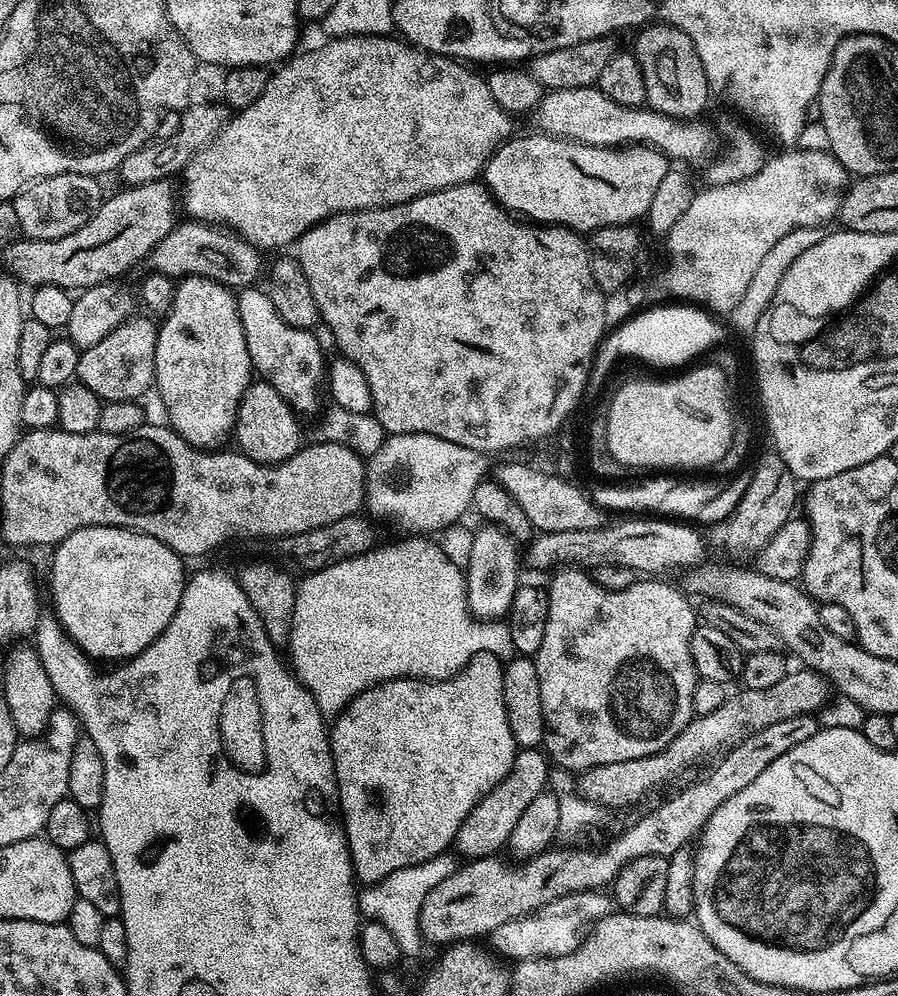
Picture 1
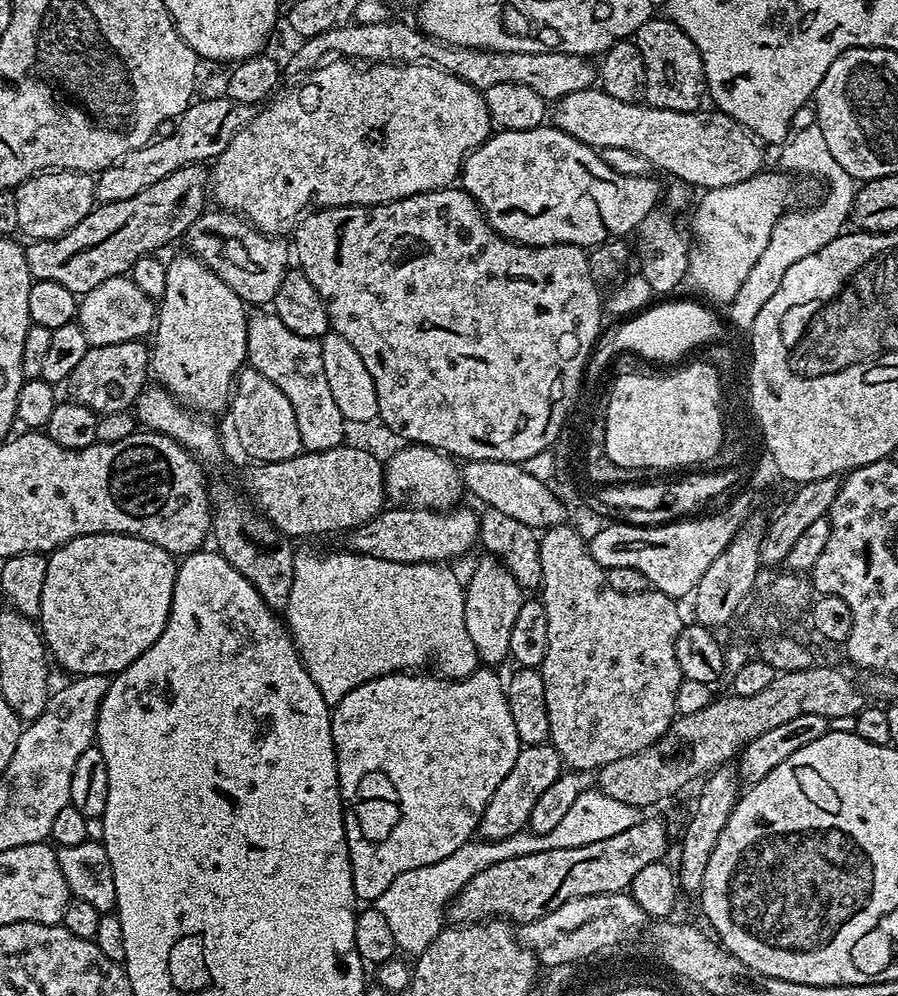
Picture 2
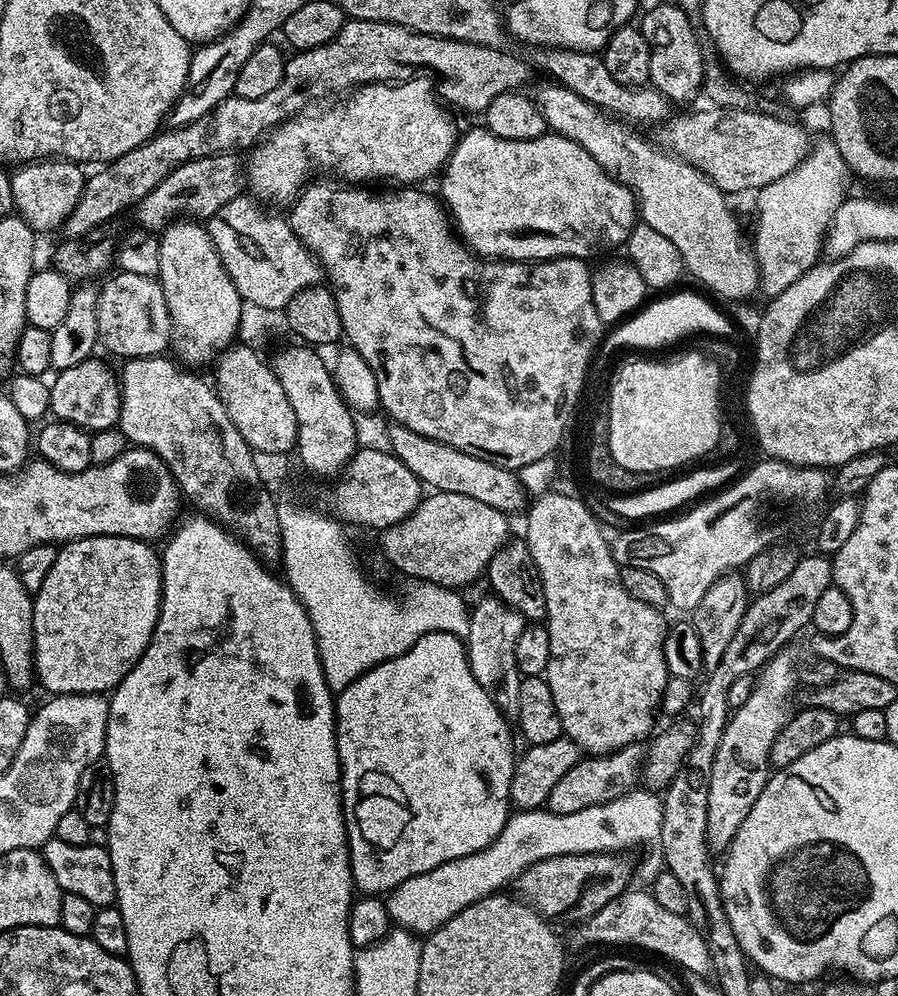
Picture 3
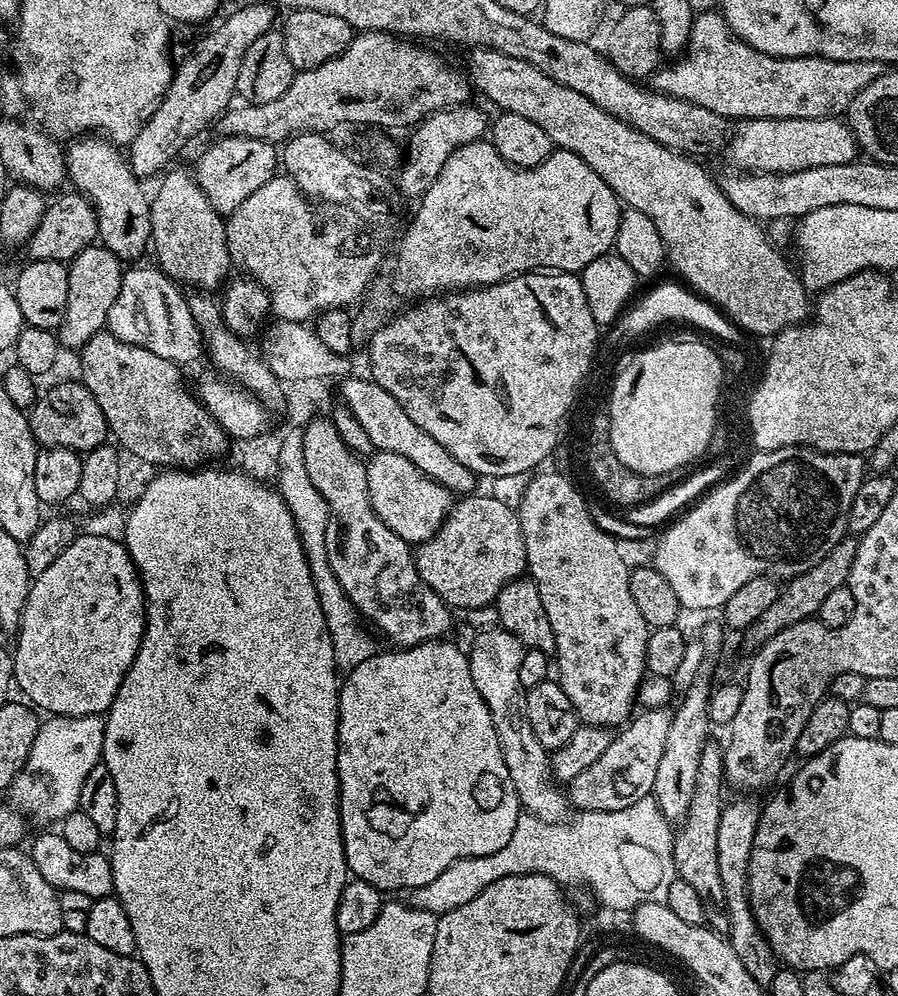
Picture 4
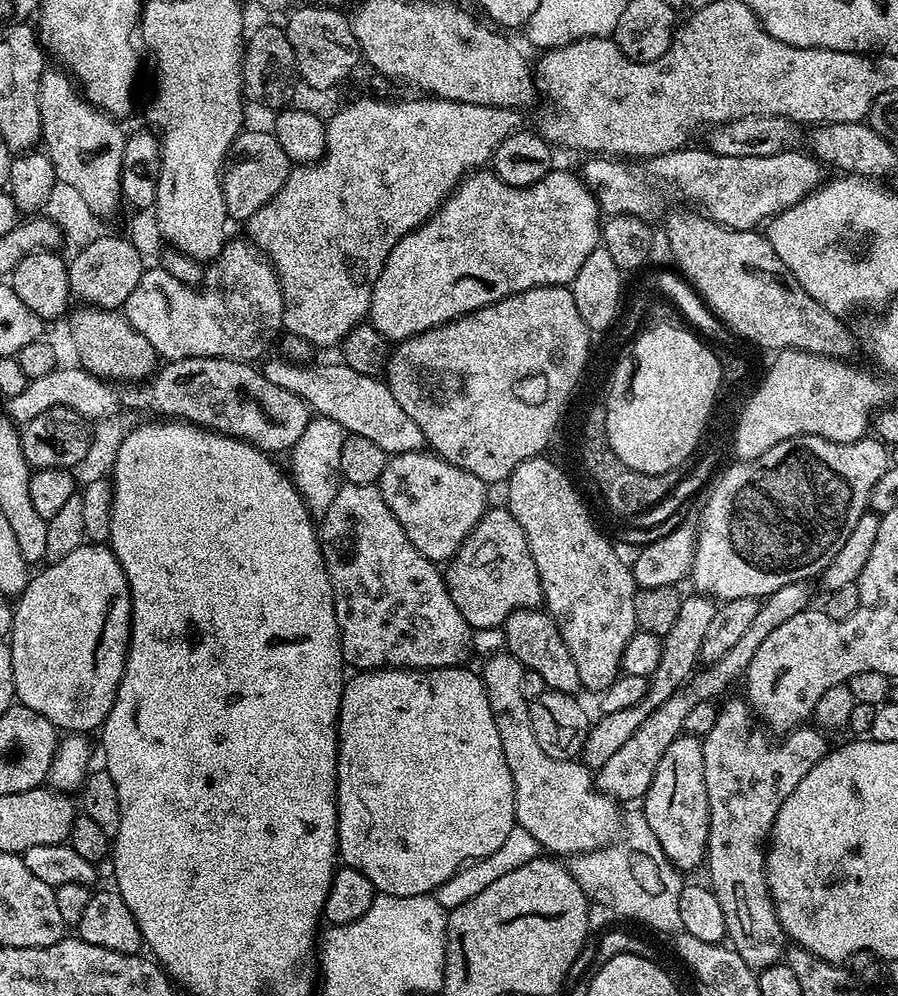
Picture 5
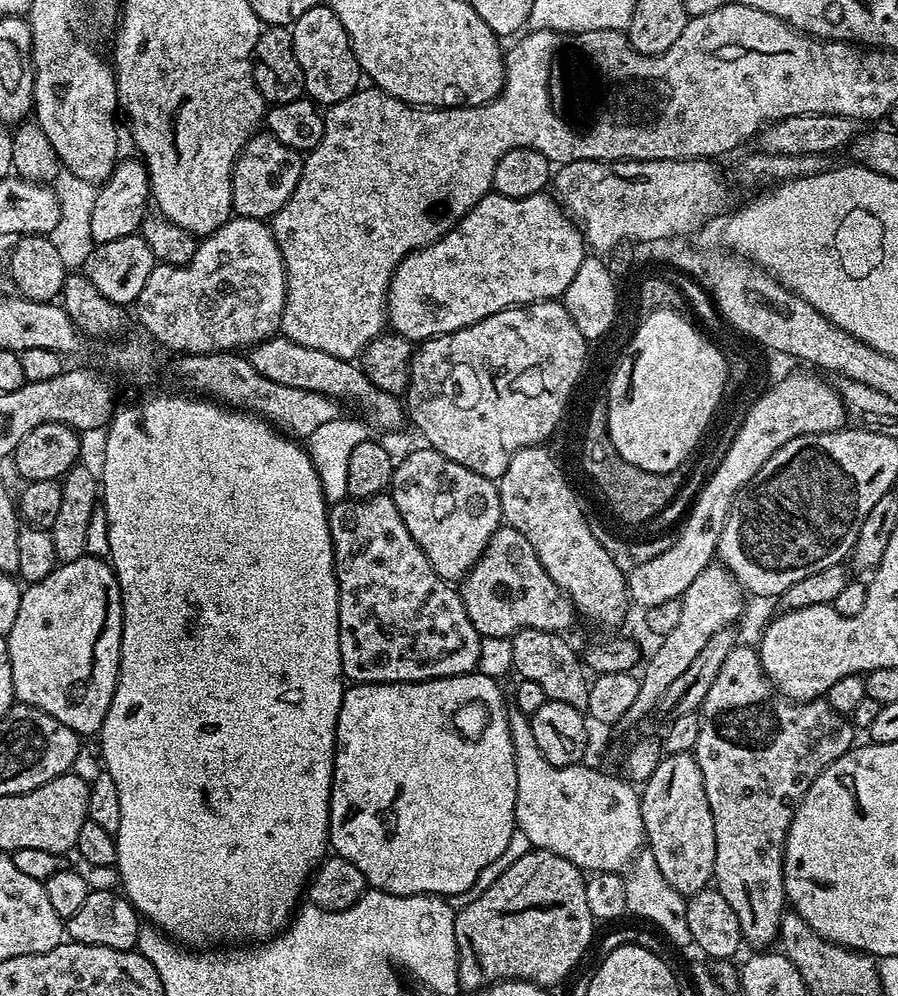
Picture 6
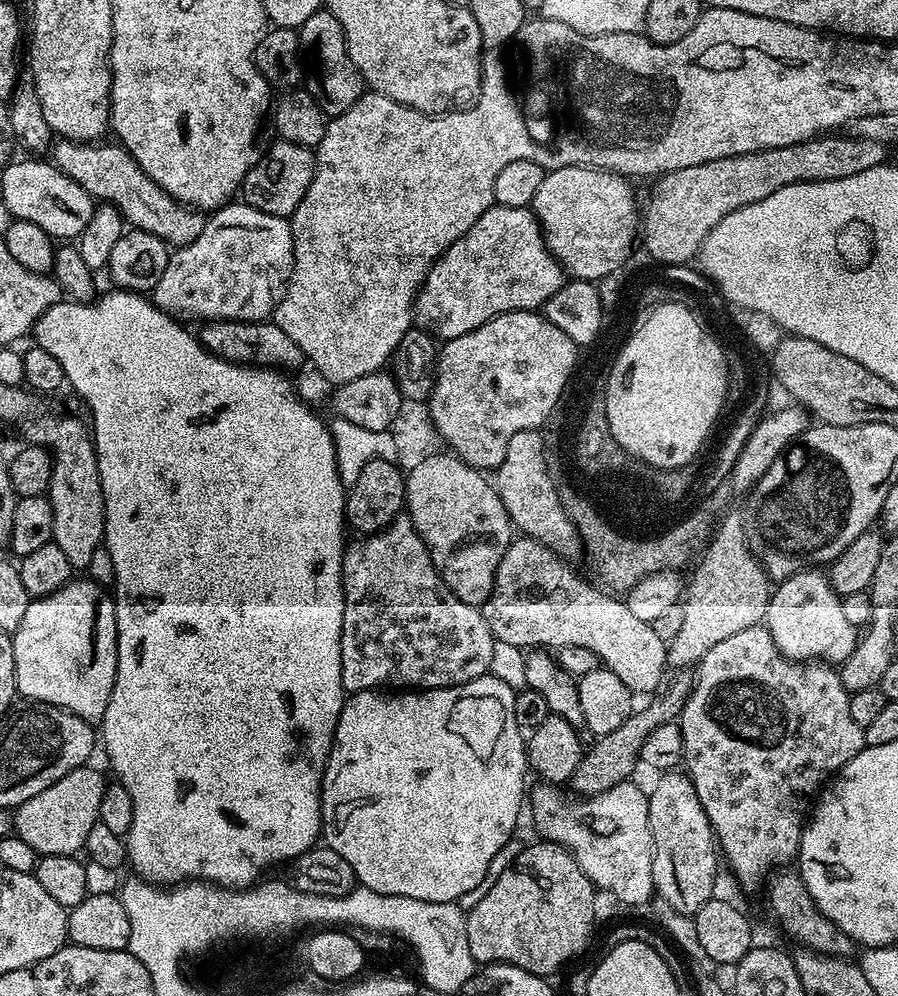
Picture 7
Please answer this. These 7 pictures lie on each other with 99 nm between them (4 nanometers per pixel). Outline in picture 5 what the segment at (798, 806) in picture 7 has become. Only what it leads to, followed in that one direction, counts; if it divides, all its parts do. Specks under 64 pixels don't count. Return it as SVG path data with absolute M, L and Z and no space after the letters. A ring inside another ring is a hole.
M725 699L723 701L723 703L725 702L724 705L722 703L719 705L716 721L714 722L714 726L710 729L710 734L706 734L702 737L702 762L705 763L705 786L709 806L709 834L706 855L708 877L706 877L706 880L712 889L714 898L718 898L718 906L722 906L722 915L726 918L726 930L728 931L726 937L727 943L739 954L742 958L742 962L746 962L754 970L759 970L761 968L769 968L771 964L781 963L781 961L785 959L786 951L784 927L778 922L778 914L774 910L774 902L772 901L772 895L768 889L768 871L764 865L766 859L766 845L772 834L774 818L778 814L778 810L782 810L782 802L786 802L786 798L790 794L794 794L798 782L802 782L802 778L806 778L806 774L810 774L810 770L814 770L816 763L830 751L830 743L828 744L827 738L824 737L827 735L816 726L811 726L812 728L808 728L809 726L801 726L792 729L790 732L783 733L779 738L772 738L776 740L767 740L767 738L764 737L765 729L758 723L757 717L754 715L747 699L727 700L728 699Z

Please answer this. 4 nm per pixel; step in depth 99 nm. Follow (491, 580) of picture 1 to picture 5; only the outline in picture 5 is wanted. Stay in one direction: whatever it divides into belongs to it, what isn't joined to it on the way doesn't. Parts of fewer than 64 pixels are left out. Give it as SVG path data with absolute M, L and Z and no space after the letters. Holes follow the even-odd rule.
M500 650L497 656L492 656L484 664L484 672L482 671L482 679L484 681L484 689L486 690L486 698L490 702L490 710L494 714L494 726L498 726L498 738L502 738L502 754L506 758L506 766L510 766L510 778L514 782L514 806L516 807L516 823L521 828L530 830L530 834L534 834L534 838L540 843L541 849L547 850L549 853L557 854L562 858L571 858L580 855L581 852L593 852L599 848L605 848L607 844L612 843L616 839L618 833L622 828L622 812L618 809L617 801L613 800L602 791L599 791L594 783L594 776L589 769L585 768L583 763L576 760L559 760L558 758L550 758L550 754L546 754L546 750L542 750L542 746L538 746L538 738L534 738L534 726L530 726L530 710L528 705L530 703L526 698L522 698L522 674L523 668L518 662L518 658L514 658L507 650Z

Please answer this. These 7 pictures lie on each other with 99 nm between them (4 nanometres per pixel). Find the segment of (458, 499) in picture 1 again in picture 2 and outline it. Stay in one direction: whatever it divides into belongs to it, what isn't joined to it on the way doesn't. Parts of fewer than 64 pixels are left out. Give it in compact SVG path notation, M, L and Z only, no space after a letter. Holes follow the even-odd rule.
M424 444L403 446L384 467L385 495L395 503L413 507L446 510L453 507L464 492L463 475L457 461L445 452Z

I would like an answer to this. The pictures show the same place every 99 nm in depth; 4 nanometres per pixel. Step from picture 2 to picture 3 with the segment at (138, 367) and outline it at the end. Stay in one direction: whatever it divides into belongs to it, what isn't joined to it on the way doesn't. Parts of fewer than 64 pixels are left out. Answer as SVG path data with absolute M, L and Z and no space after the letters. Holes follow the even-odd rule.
M89 358L56 372L50 384L49 413L55 419L64 420L91 434L107 428L115 428L120 423L120 386L115 371L111 372L102 361Z

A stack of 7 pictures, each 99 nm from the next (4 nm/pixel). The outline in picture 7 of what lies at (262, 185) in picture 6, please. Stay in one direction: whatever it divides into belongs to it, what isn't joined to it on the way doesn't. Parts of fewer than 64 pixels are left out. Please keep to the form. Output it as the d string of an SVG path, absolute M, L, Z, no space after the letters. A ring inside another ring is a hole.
M277 139L275 143L269 146L268 153L265 156L263 153L246 174L242 185L242 200L266 214L288 218L298 202L302 202L306 190L310 190L310 182L314 182L316 154L313 149L298 146L294 142Z

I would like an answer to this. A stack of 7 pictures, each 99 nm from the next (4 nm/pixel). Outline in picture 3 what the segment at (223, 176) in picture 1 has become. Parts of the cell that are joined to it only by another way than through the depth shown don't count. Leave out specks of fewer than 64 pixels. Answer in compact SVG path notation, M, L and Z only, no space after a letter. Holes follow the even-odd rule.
M416 74L399 82L366 84L349 96L352 97L345 104L321 116L301 114L284 121L251 149L252 157L246 160L246 184L249 189L252 187L251 195L257 201L268 206L291 205L313 174L327 174L344 182L396 180L392 182L400 186L416 186L421 183L419 180L428 180L432 172L434 176L443 169L456 145L458 131L455 122L448 117L449 109L438 99L433 81L427 75Z

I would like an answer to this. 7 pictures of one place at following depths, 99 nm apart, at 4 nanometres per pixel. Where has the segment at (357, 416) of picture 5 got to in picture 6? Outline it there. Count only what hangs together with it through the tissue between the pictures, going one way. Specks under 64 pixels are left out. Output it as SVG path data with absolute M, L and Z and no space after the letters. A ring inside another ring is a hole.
M283 334L274 335L255 345L251 349L250 359L258 374L266 374L270 382L282 382L282 386L298 386L298 390L314 390L337 402L349 400L350 403L357 404L365 412L363 415L369 425L396 428L400 423L405 423L406 412L401 401L374 386L359 363L322 354L322 350L310 350L310 346L302 346Z

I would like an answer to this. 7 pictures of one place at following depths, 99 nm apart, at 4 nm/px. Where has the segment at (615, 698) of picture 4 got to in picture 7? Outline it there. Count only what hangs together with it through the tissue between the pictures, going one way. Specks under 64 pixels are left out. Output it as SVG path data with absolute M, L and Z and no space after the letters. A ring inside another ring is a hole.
M522 430L510 438L506 446L506 458L502 458L499 468L494 472L494 483L496 493L502 498L506 506L506 514L512 520L513 529L525 537L537 540L538 543L544 544L551 548L553 552L564 558L571 558L575 552L581 551L580 536L576 533L576 527L564 510L564 501L562 499L561 489L556 489L556 484L552 481L553 473L547 466L546 458L543 454L543 438L539 431Z

